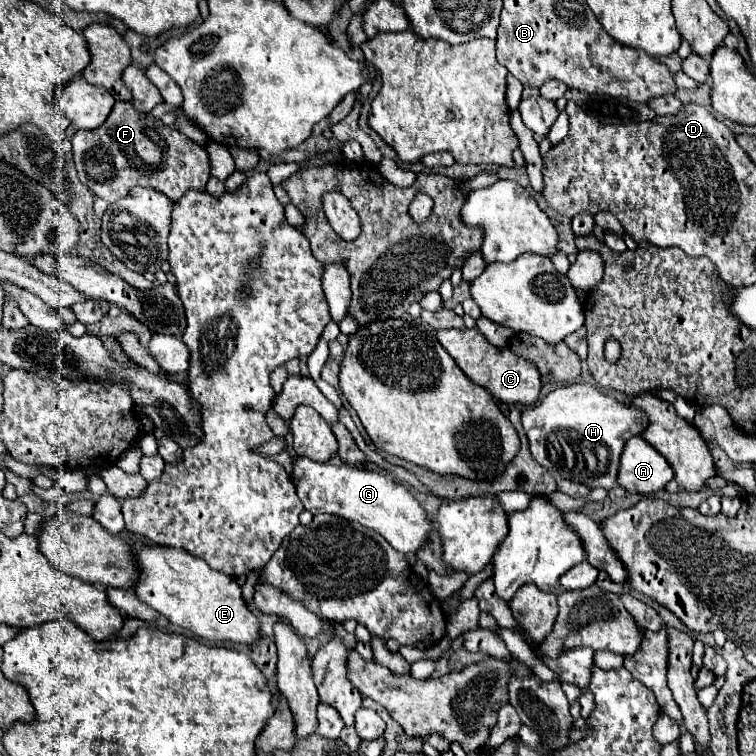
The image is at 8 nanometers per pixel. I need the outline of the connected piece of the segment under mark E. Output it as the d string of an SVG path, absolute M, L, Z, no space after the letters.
M132 544L138 576L134 580L134 594L140 602L148 604L172 624L190 630L206 640L230 640L252 644L260 636L258 618L248 610L242 600L240 586L234 578L212 570L202 558L182 548Z

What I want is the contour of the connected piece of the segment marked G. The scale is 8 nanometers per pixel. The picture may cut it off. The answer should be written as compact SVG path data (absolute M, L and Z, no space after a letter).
M298 456L294 460L292 482L296 486L298 498L308 512L354 520L370 530L376 530L388 540L394 550L402 554L416 552L422 544L426 544L428 532L434 528L432 520L420 508L418 500L402 484L396 484L396 480L386 478L378 472L364 470L360 466L318 464Z

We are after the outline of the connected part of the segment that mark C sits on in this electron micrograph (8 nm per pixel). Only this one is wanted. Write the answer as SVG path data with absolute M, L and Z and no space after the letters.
M476 328L474 330L438 330L436 338L444 346L444 350L454 358L458 368L470 380L484 386L496 400L508 402L508 404L520 404L520 406L530 406L538 400L538 392L542 388L538 370L524 358L518 358L516 354L512 354L508 348L500 350L492 346Z

